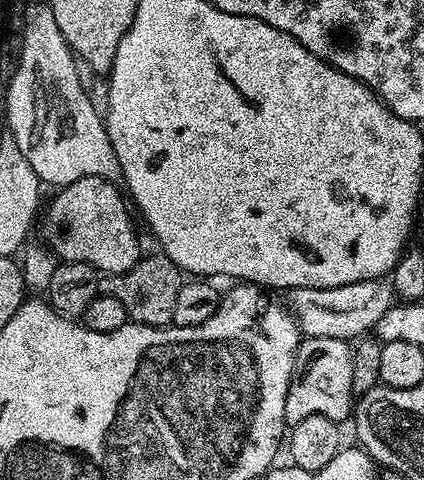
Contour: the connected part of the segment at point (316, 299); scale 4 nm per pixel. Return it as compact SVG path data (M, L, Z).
M367 279L358 281L354 285L338 285L334 289L306 289L294 287L287 292L287 306L290 308L299 328L301 336L313 339L314 337L334 337L349 341L359 340L367 336L375 328L378 321L382 321L382 313L394 306L394 292L391 282L384 279Z

